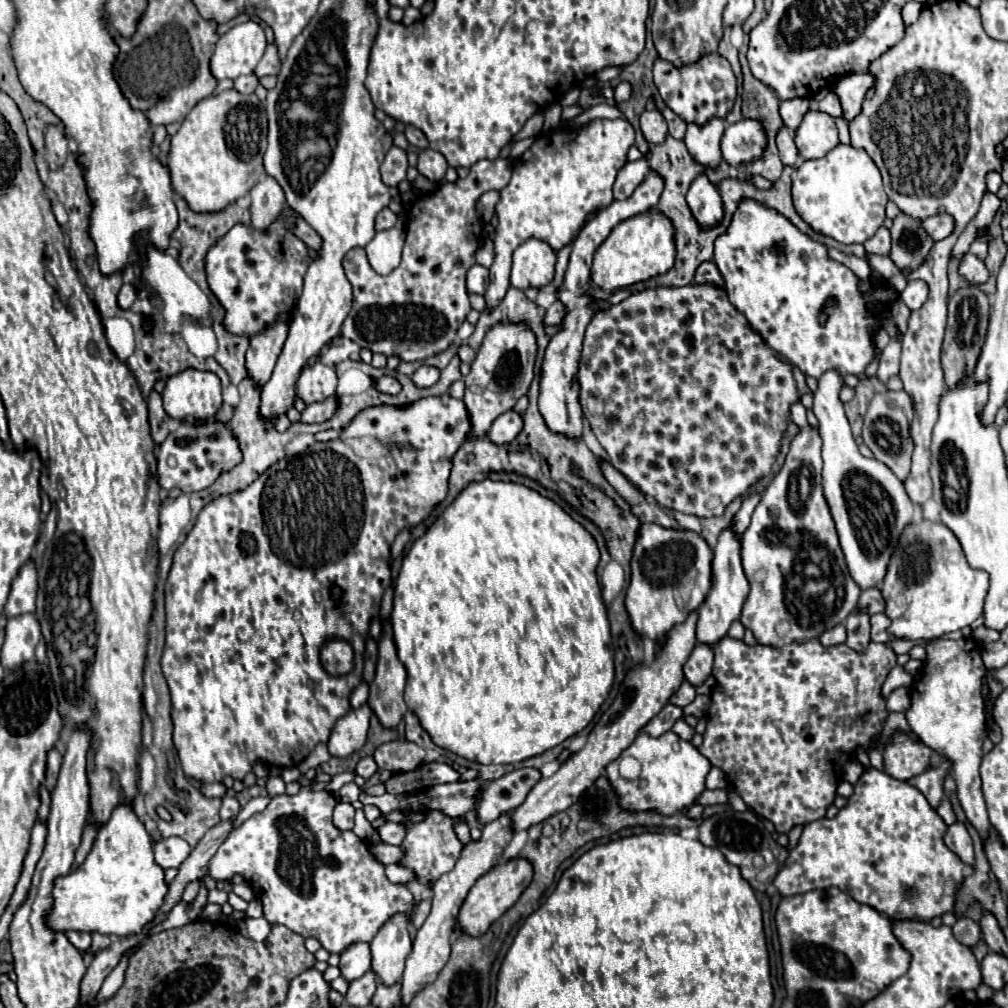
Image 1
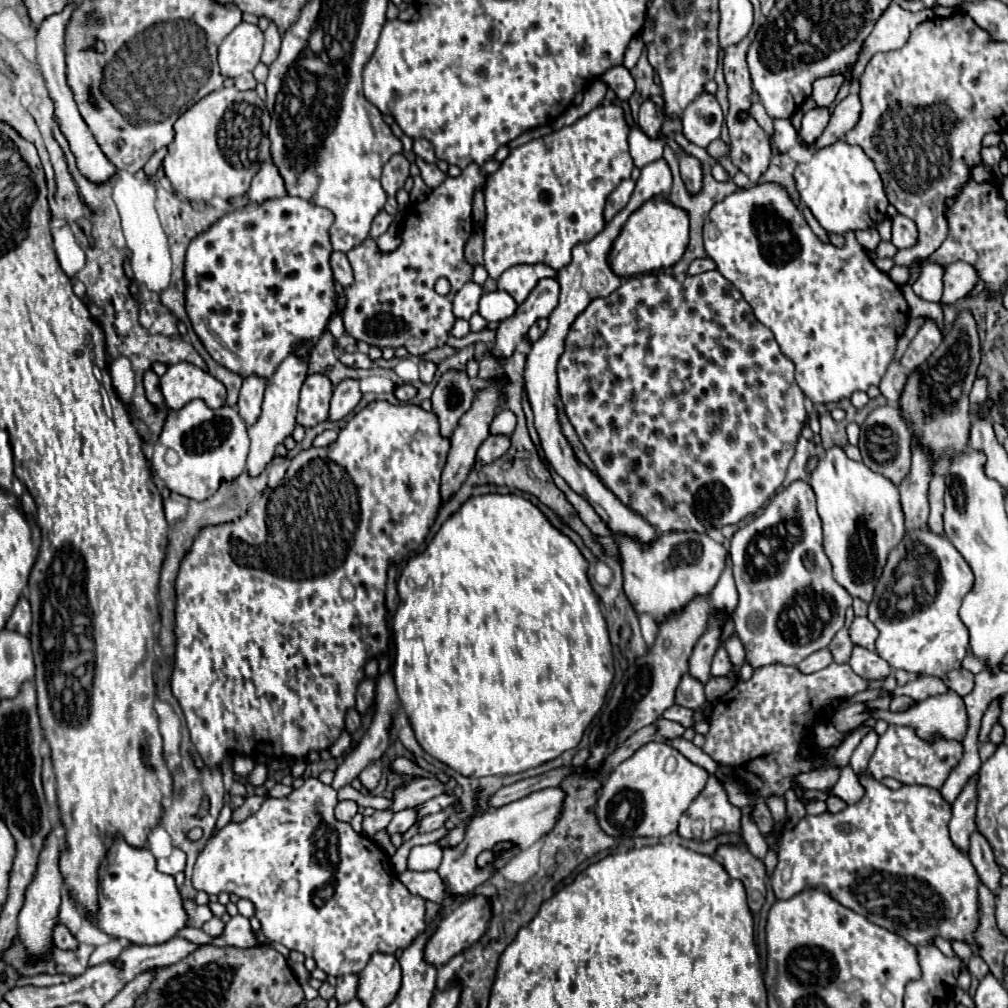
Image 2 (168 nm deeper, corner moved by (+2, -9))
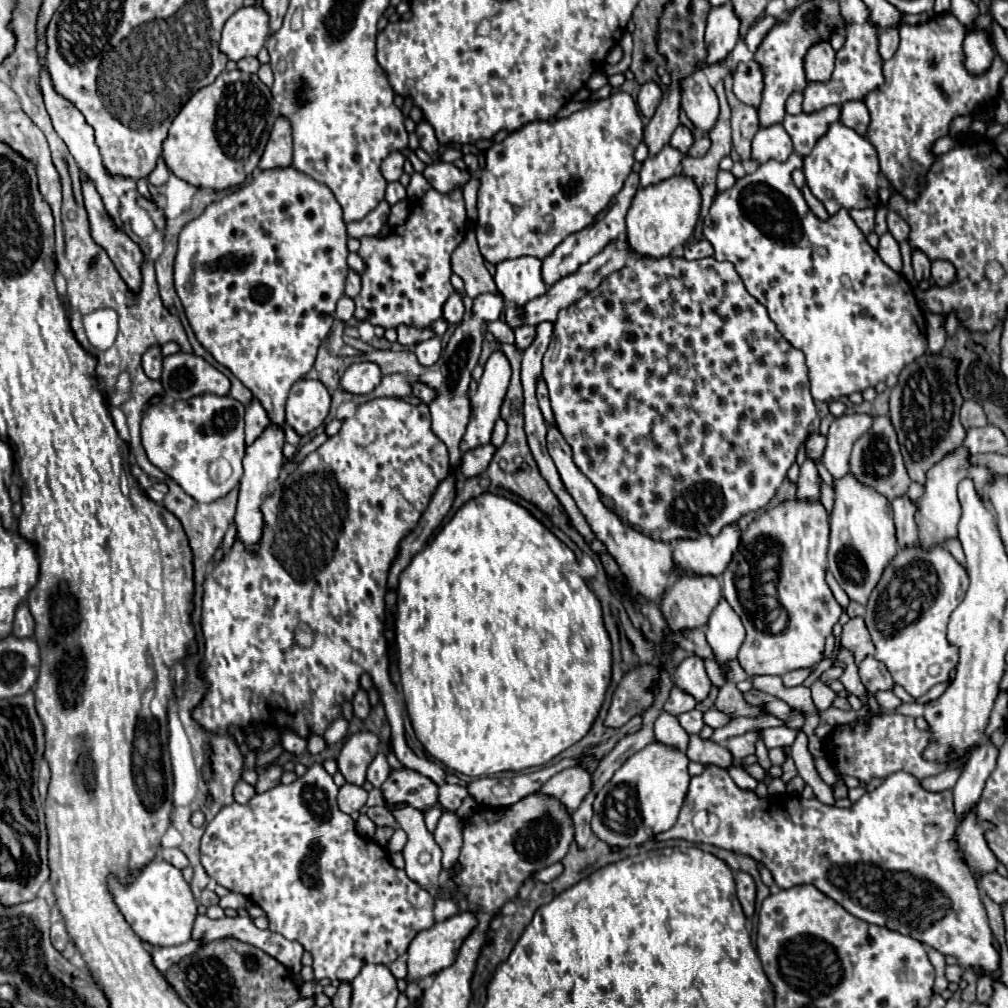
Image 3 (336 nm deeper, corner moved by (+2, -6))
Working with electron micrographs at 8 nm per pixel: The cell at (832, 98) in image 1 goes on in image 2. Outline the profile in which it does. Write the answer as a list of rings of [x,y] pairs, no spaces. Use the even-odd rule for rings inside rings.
[[[840,73],[818,77],[814,81],[814,89],[812,89],[812,99],[816,101],[816,105],[830,107],[834,103],[834,99],[836,99],[836,93],[838,93],[842,81],[844,81],[844,77]]]

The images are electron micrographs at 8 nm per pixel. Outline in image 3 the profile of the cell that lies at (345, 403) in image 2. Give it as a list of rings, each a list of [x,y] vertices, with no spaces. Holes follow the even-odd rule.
[[[362,362],[362,364],[352,364],[344,372],[340,388],[350,394],[368,394],[380,384],[380,380],[382,380],[380,368],[372,362]]]

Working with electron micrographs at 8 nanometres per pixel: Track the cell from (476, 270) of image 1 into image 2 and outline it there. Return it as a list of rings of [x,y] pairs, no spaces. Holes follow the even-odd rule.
[[[468,281],[454,297],[454,317],[458,319],[470,319],[478,311],[478,297],[484,293],[484,289],[472,281]]]

